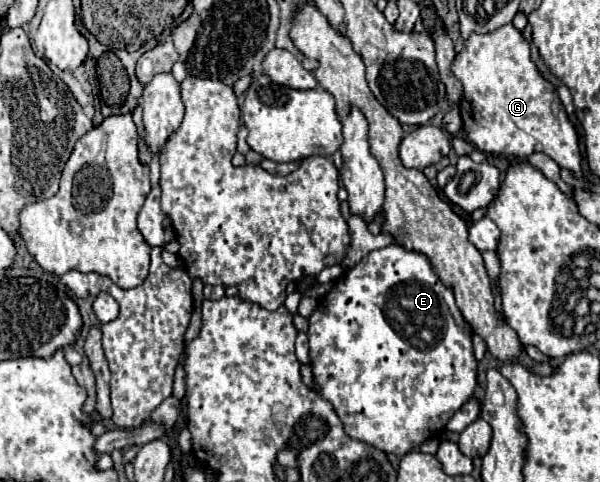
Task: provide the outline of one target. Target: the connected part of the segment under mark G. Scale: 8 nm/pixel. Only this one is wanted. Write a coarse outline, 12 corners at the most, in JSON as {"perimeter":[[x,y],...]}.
{"perimeter":[[513,24],[451,70],[481,152],[543,152],[583,178],[577,132]]}

